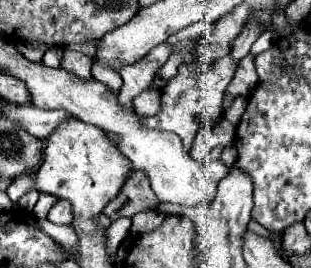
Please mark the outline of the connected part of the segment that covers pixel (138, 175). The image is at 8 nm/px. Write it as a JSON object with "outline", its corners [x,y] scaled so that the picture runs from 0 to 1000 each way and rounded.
{"outline":[[[434,634],[395,687],[389,716],[338,769],[331,799],[344,813],[357,813],[357,828],[370,828],[395,806],[428,813],[447,791],[498,784],[505,761],[511,761],[511,746],[479,694],[473,649],[460,634]]]}

